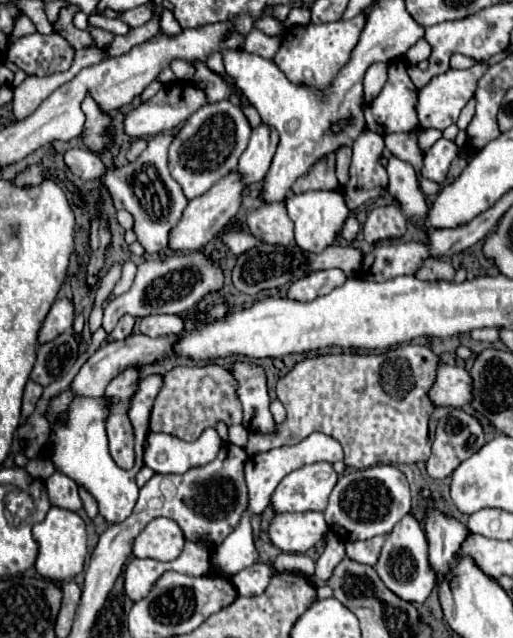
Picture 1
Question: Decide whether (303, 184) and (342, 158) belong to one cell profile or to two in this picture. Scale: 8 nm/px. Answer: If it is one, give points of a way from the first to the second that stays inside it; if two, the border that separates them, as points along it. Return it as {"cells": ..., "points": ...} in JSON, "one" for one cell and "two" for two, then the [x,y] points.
{"cells":"two","points":[[335,153],[336,175],[341,186]]}

